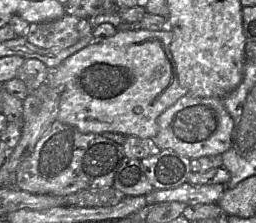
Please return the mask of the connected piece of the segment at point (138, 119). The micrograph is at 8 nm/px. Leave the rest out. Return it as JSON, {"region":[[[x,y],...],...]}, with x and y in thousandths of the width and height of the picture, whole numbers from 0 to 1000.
{"region":[[[656,117],[625,139],[465,130],[445,161],[363,193],[266,256],[227,300],[199,309],[176,368],[234,439],[219,538],[320,596],[449,592],[488,610],[602,619],[617,596],[617,525],[734,417],[699,372],[688,283],[664,224],[668,188],[672,139]]]}

